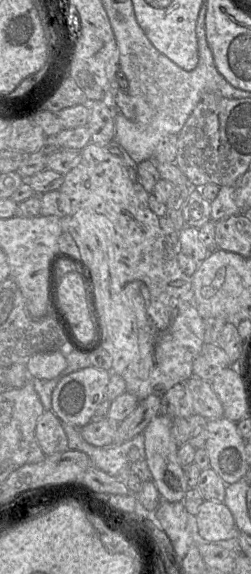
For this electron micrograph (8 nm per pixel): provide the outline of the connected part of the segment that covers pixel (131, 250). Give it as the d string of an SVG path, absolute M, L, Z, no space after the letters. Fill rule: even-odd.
M112 140L104 146L89 143L80 151L79 162L65 175L63 183L58 189L60 196L57 199L57 210L52 216L60 219L63 231L67 231L75 241L80 258L86 263L92 276L97 308L103 328L103 342L101 348L105 349L112 358L112 373L120 375L126 383L126 392L137 397L139 401L149 395L162 397L177 383L184 382L193 376L193 361L204 343L205 320L196 309L191 277L184 274L178 266L176 250L166 239L159 227L159 217L148 206L149 193L139 182L137 164L131 159L123 147Z

